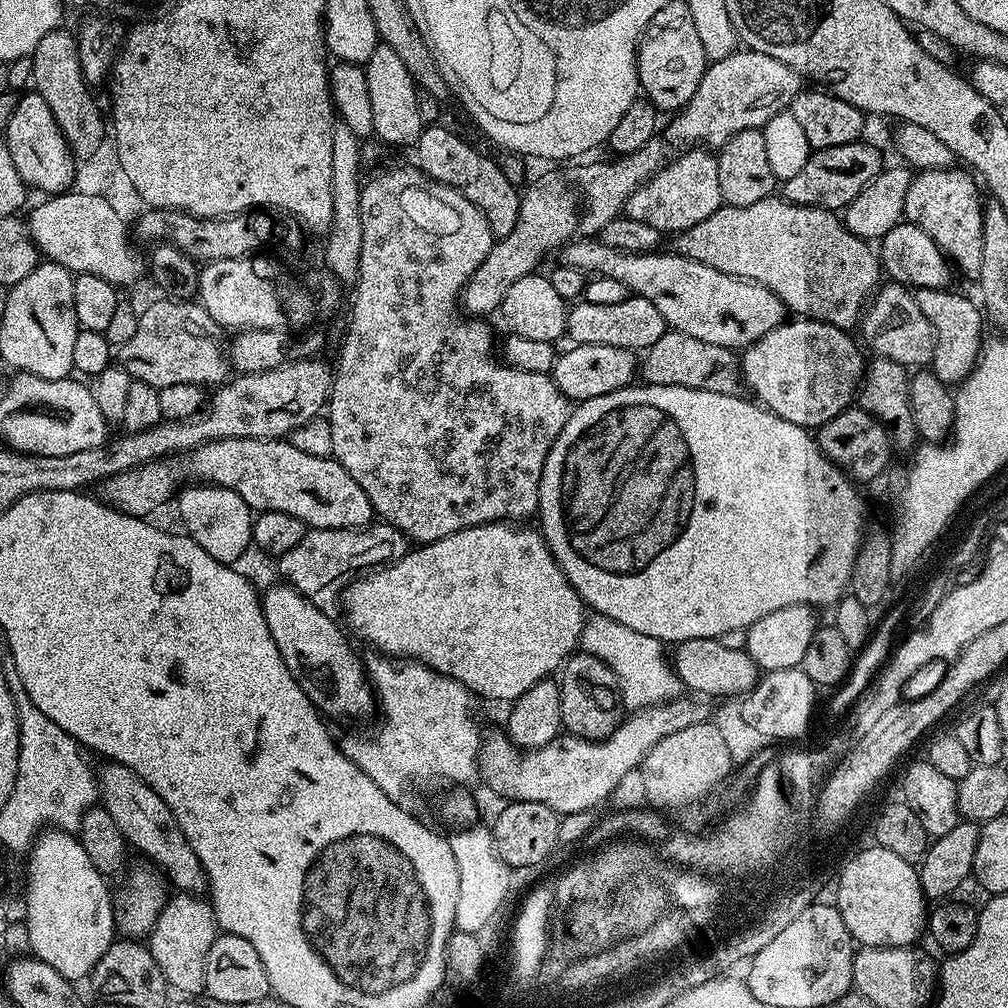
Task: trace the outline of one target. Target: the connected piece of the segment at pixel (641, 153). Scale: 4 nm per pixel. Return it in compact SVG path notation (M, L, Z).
M659 139L652 140L646 146L642 146L629 156L620 156L608 160L605 164L584 164L588 162L568 162L556 173L544 172L532 185L523 189L520 197L520 209L518 210L518 222L514 222L514 230L510 234L499 237L493 243L490 254L486 254L486 262L474 270L472 277L466 282L462 293L462 308L469 317L488 318L491 312L503 305L506 298L506 290L518 282L518 278L526 278L537 271L536 263L543 258L544 252L554 253L564 245L573 240L580 240L584 237L595 237L614 217L621 215L624 204L652 176L653 172L659 172L666 163L664 148L660 145Z

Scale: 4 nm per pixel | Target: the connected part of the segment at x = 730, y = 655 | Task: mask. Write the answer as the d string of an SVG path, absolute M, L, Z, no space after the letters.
M694 638L693 640L684 640L681 644L675 645L674 667L676 677L680 679L681 685L689 693L699 694L704 698L709 698L708 696L736 698L741 694L747 694L751 692L762 675L761 669L757 668L748 651L725 647L719 638L714 640L710 638Z

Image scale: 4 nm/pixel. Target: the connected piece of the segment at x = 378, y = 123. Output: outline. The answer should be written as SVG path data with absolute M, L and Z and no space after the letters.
M377 43L374 54L370 54L368 63L363 65L366 74L366 86L370 86L370 107L374 114L374 136L384 144L393 144L396 148L411 149L424 132L425 124L418 106L418 89L410 78L410 70L390 50L390 46Z

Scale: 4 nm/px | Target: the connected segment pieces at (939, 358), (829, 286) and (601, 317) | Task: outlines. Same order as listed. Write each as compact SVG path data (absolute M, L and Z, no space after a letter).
M917 288L914 295L918 310L926 314L926 322L930 322L936 335L931 371L935 372L936 377L944 384L956 386L971 374L973 366L980 359L986 320L977 301L975 304L970 297L952 291L948 288Z
M776 194L762 198L762 202L753 202L751 206L722 206L689 230L677 233L673 240L673 251L683 257L722 270L722 274L740 276L766 286L766 290L770 290L784 303L789 313L796 312L792 314L821 320L822 323L845 330L852 330L856 323L861 323L860 311L863 308L865 311L870 297L882 280L882 265L877 249L869 241L848 231L843 219L835 211L792 204Z
M630 294L614 306L594 306L587 302L576 302L568 308L566 336L572 344L601 344L633 350L647 350L662 338L666 331L665 320L653 302Z

